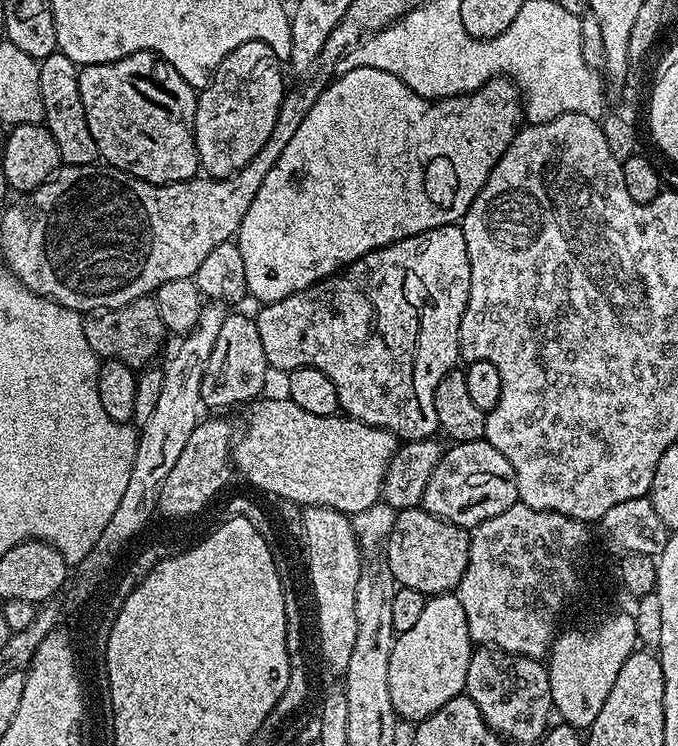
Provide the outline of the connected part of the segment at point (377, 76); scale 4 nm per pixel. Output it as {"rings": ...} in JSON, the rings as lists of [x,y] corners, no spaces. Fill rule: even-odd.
{"rings":[[[355,68],[349,72],[341,72],[335,78],[337,80],[333,84],[329,83],[324,87],[318,102],[310,106],[310,114],[302,118],[302,126],[294,130],[294,138],[290,138],[290,143],[287,144],[286,150],[282,150],[278,162],[274,162],[262,186],[258,186],[258,194],[254,202],[250,202],[250,210],[246,210],[246,218],[242,218],[240,229],[234,237],[234,243],[242,250],[242,262],[246,265],[248,296],[260,300],[261,305],[273,304],[290,294],[311,288],[320,280],[335,276],[341,268],[354,263],[368,252],[373,252],[375,248],[384,248],[387,244],[410,238],[414,234],[422,234],[431,228],[463,221],[466,210],[490,178],[494,166],[502,158],[522,124],[522,93],[515,83],[507,78],[487,80],[477,92],[448,96],[445,100],[422,98],[414,94],[414,90],[406,86],[406,82],[402,82],[394,74],[386,74],[386,70],[377,68]]]}

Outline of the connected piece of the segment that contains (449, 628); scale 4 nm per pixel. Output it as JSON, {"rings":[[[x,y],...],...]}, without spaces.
{"rings":[[[445,594],[429,596],[425,599],[424,609],[418,622],[410,630],[399,633],[393,639],[390,654],[390,702],[401,720],[419,722],[430,714],[442,710],[450,698],[461,695],[466,686],[466,670],[470,670],[470,658],[474,645],[466,622],[466,610],[462,610],[459,595]]]}

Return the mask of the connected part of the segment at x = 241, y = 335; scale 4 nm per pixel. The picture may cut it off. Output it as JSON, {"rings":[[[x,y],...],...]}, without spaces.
{"rings":[[[229,314],[222,322],[218,342],[214,342],[214,354],[210,354],[208,369],[202,378],[202,400],[212,408],[228,408],[231,404],[247,405],[257,399],[268,380],[270,365],[266,350],[262,350],[262,334],[258,334],[255,319],[249,316]]]}

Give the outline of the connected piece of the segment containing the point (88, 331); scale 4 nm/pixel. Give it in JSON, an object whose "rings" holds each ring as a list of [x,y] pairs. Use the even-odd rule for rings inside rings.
{"rings":[[[140,296],[134,302],[123,304],[120,308],[97,310],[85,315],[83,321],[86,342],[90,342],[90,350],[94,350],[97,357],[104,360],[117,360],[126,366],[130,366],[133,370],[140,370],[145,366],[151,365],[155,361],[152,359],[159,354],[160,347],[164,344],[164,336],[166,337],[166,329],[162,322],[162,317],[158,315],[158,306],[155,299],[148,296]]]}

